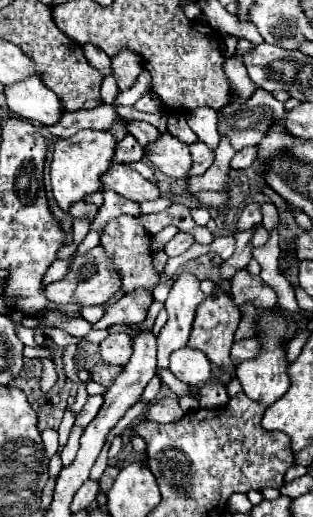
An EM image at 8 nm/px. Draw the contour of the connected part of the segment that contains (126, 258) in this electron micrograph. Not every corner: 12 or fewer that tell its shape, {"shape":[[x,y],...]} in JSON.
{"shape":[[120,215],[100,237],[122,291],[152,289],[160,275],[150,235]]}

